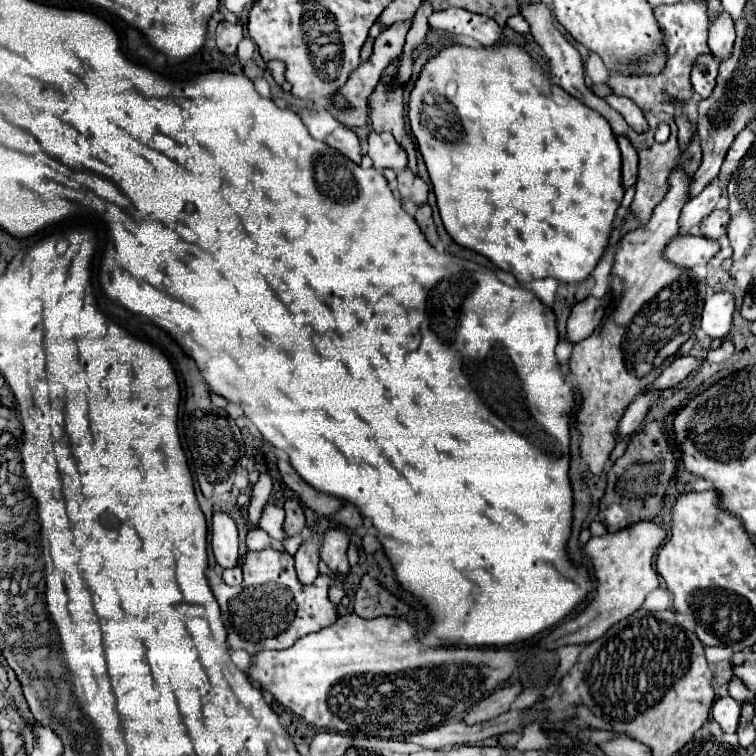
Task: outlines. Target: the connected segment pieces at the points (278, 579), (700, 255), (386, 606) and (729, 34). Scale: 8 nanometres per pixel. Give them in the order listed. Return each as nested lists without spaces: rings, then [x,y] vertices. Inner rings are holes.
[[[274,549],[250,551],[242,563],[242,571],[244,581],[240,587],[218,585],[212,589],[228,629],[228,647],[246,649],[250,655],[264,649],[290,649],[300,637],[322,631],[336,621],[336,607],[328,599],[332,579],[320,575],[312,587],[300,585],[292,555]]]
[[[680,235],[674,237],[672,243],[668,243],[664,255],[672,263],[690,269],[694,265],[706,265],[718,251],[720,243],[714,239],[708,239],[704,235]]]
[[[364,575],[356,595],[354,595],[354,613],[364,617],[364,619],[372,619],[378,615],[406,615],[410,611],[410,607],[394,597],[392,593],[388,593],[372,575]]]
[[[720,13],[720,17],[712,23],[710,27],[710,37],[708,37],[708,47],[714,57],[720,61],[728,59],[732,55],[734,47],[734,23],[728,17],[728,13]]]

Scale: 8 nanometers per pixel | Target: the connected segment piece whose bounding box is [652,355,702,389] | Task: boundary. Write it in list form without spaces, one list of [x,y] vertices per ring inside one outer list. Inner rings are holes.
[[[682,355],[682,357],[676,357],[664,371],[662,375],[654,381],[652,389],[668,389],[668,387],[674,387],[678,385],[680,381],[684,381],[692,371],[696,371],[700,367],[700,359],[696,357],[690,357],[690,355]]]

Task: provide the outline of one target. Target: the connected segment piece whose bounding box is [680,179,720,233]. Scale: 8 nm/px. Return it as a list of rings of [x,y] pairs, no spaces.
[[[714,179],[684,205],[684,213],[680,215],[680,233],[686,233],[690,227],[700,225],[702,217],[714,211],[718,199],[720,199],[720,185],[718,179]]]

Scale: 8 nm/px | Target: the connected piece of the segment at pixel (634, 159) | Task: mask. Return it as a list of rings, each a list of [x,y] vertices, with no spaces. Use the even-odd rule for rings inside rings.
[[[618,137],[618,145],[622,151],[622,177],[624,187],[632,187],[636,183],[636,167],[638,167],[638,155],[632,143],[626,137]]]

